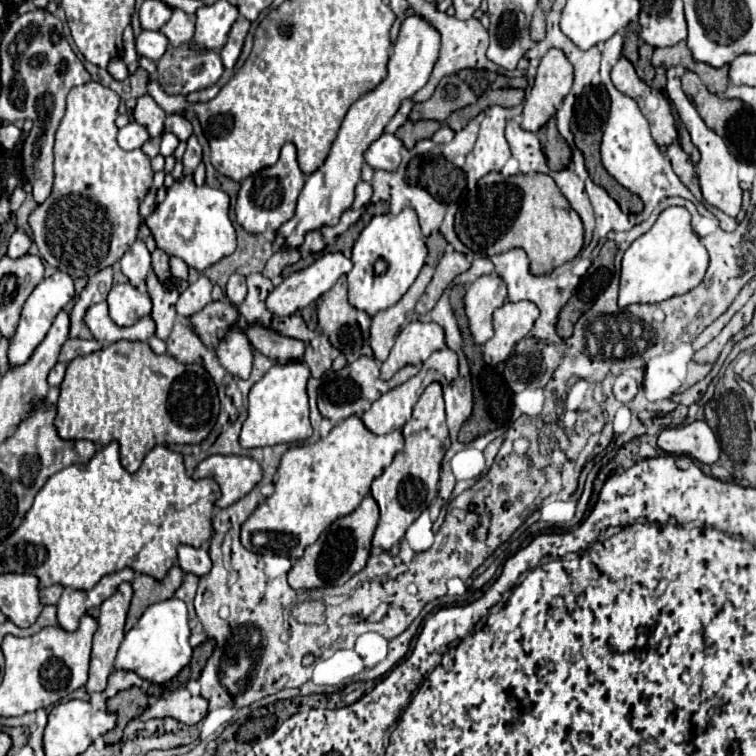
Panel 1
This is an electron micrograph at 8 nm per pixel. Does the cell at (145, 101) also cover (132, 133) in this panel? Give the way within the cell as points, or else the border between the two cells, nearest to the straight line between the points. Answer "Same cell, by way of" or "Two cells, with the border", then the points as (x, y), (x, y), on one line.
Two cells, with the border (135, 121), (139, 122), (139, 124), (143, 124), (144, 127), (147, 127), (148, 135), (150, 135), (150, 138)

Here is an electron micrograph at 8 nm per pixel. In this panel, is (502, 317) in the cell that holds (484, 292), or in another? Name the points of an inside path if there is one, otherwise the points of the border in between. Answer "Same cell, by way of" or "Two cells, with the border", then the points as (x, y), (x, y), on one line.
Two cells, with the border (480, 345), (485, 345), (485, 342), (493, 337), (493, 312), (508, 301)

